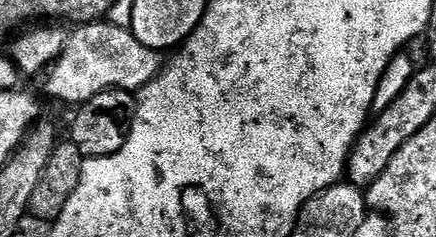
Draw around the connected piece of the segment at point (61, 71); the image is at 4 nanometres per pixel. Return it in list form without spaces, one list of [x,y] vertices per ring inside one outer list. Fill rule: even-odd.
[[[86,23],[75,29],[78,30],[67,36],[62,54],[45,74],[46,93],[58,101],[77,107],[109,89],[137,91],[162,72],[163,54],[144,47],[129,29],[109,23]]]

